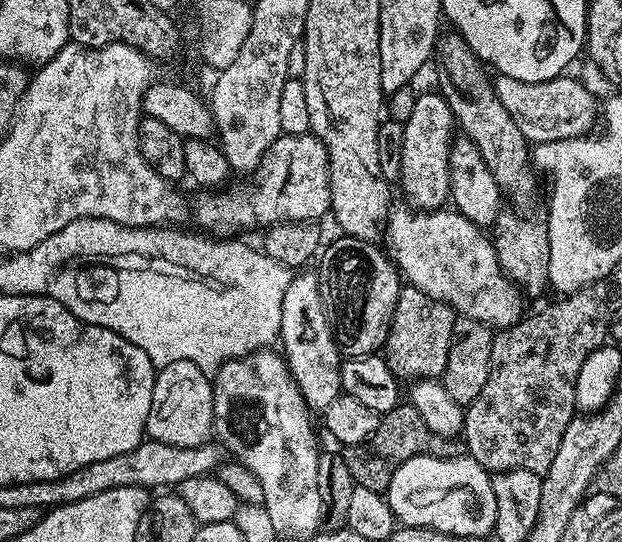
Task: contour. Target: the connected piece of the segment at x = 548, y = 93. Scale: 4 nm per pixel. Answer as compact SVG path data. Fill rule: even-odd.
M502 75L494 78L497 99L501 99L505 111L513 115L513 123L521 127L521 135L525 135L528 143L540 141L550 146L556 141L590 134L596 128L601 113L600 102L595 102L594 95L571 76L560 75L541 83L521 83L521 79L509 79Z

